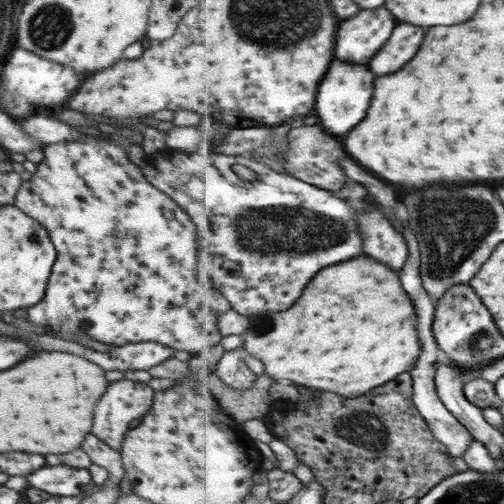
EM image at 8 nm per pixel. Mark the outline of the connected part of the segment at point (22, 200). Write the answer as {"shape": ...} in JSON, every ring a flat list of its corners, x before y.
{"shape":[[129,129,127,136,114,135,107,138,85,135,77,139,77,142,63,141,45,146,42,148,43,160,39,164,36,164,36,172,27,182,23,182,21,188,17,190,12,205,16,206,27,216,33,218,38,224,41,224,41,227,47,232,56,250,56,257,51,267,51,276,49,276,45,294,39,300,39,304,35,304,33,308,27,308,25,310,27,312,25,314,25,320,27,322,33,322,35,326,49,328,51,332,55,332,59,336,77,334,81,330,83,336,89,336,90,339,101,342,101,344,110,344,115,347,123,346,127,343,155,341,163,346,172,348,177,355,179,353,215,355,228,343,221,334,218,325,220,312,215,312,211,308,209,310,203,310,203,305,199,308,199,294,197,294,199,284,195,280,195,271,197,270,197,248,195,248,196,230,193,228,193,224,191,224,191,220,189,220,189,216,185,214,185,211,181,210,180,206,175,206,173,200,164,192,158,191,157,188,151,186,139,166,135,166,135,164,132,164,126,158,123,145,132,143,131,136,133,134,140,134,140,132,137,129]]}

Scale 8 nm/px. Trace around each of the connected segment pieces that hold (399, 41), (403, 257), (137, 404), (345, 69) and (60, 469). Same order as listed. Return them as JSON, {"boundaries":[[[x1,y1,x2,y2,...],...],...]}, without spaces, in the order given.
{"boundaries":[[[399,24,397,32,393,32,393,40,389,40,389,44,385,44,385,48,381,50,381,56,373,60,371,70,377,76,385,76,401,70,417,54,423,36,425,36,425,28]],[[375,206,360,208,361,236,365,236,364,252,371,258,401,270,409,258,405,238,391,226,391,222]],[[119,380,111,382,105,390,105,394,99,398,93,410,93,428,91,434,95,434,99,440,103,440,109,448,120,450,121,441,125,432,138,422,151,406,154,390,146,383,131,382,131,380]],[[333,60,333,66,329,67,325,80,321,81,321,92,317,94,317,114,323,122,323,128,327,124,327,130,339,138,345,138,365,116,373,98,373,84,375,76,369,72,367,65,357,63,345,63]],[[43,466,25,476,31,488,43,490,53,496,77,496,93,486,87,470,65,468,65,466]]]}

